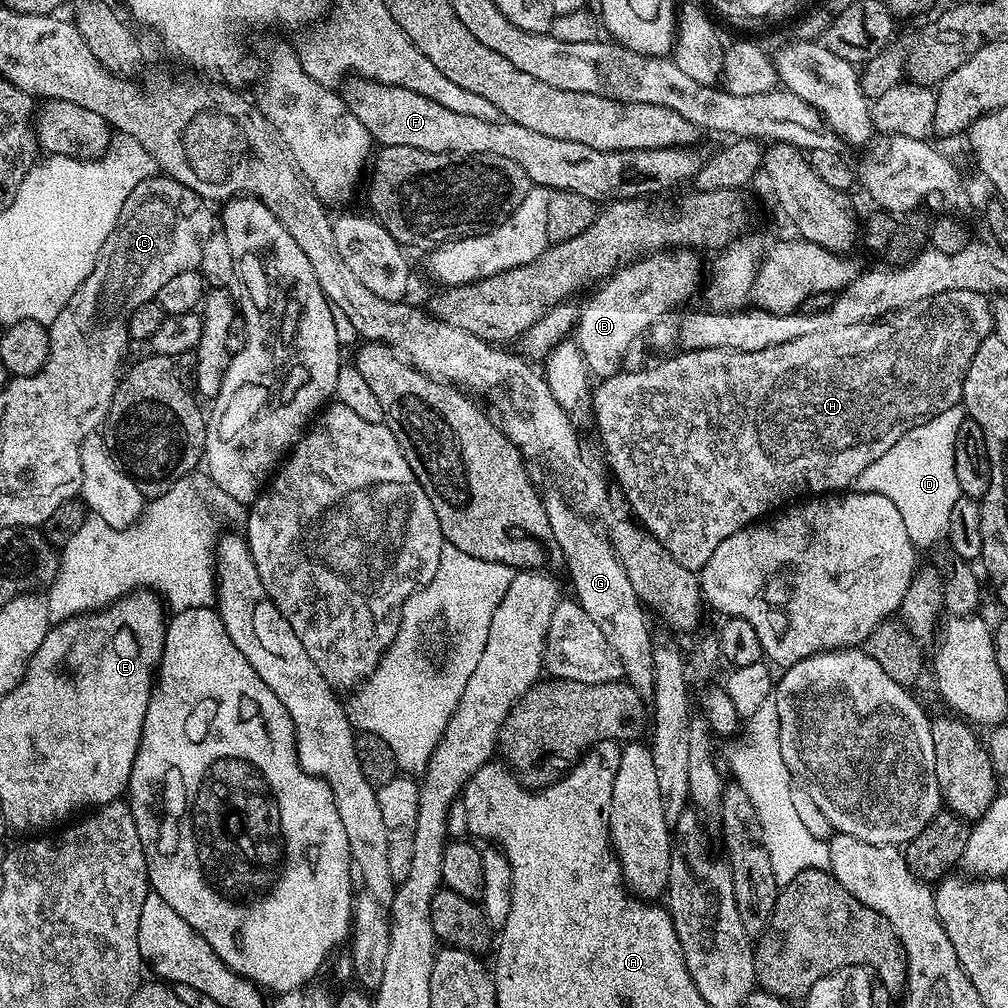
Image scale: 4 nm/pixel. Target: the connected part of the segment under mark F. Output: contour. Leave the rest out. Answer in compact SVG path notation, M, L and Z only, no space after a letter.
M375 82L356 83L360 84L349 83L343 89L344 101L362 122L362 126L366 126L377 145L386 148L410 146L434 154L494 154L498 158L510 158L510 162L518 162L518 166L526 170L533 185L552 192L582 194L582 198L590 198L594 202L655 197L655 192L676 188L687 180L688 183L695 181L701 166L706 163L705 157L700 157L695 152L697 149L692 146L603 152L594 150L594 146L582 146L582 142L549 138L547 134L538 134L538 130L526 130L526 126L518 126L503 118L482 120L470 118L468 114L454 114L446 110L446 106L402 86Z

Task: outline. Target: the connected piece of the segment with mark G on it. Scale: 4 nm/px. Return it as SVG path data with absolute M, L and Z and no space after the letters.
M563 495L544 496L544 509L546 518L550 518L550 530L554 530L554 538L564 555L564 564L568 568L568 576L572 579L574 599L581 608L590 614L591 621L602 630L603 637L613 648L614 654L620 659L623 668L623 679L638 690L641 696L651 697L654 688L654 654L652 653L654 638L648 629L648 620L644 617L645 605L638 598L634 586L630 586L630 578L626 578L626 570L622 562L616 557L612 542L603 531L600 532L591 524L593 521L587 515L581 514Z

